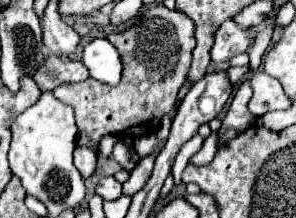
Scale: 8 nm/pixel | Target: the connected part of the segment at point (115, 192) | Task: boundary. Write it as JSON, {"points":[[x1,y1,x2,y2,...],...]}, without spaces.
{"points":[[106,176,96,186,96,194,100,194,104,200,116,200,122,196,122,184,114,176]]}

